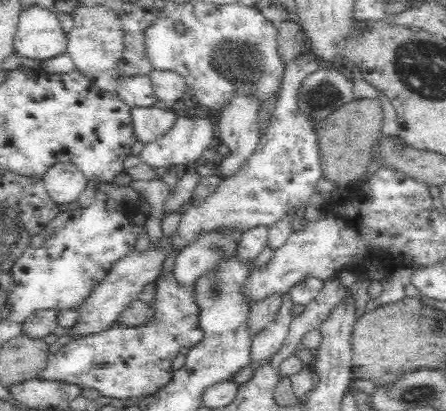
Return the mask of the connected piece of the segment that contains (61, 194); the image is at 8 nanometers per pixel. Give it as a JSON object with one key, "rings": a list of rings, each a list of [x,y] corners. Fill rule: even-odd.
{"rings":[[[57,163],[47,169],[42,181],[55,202],[73,206],[88,180],[73,163]]]}

